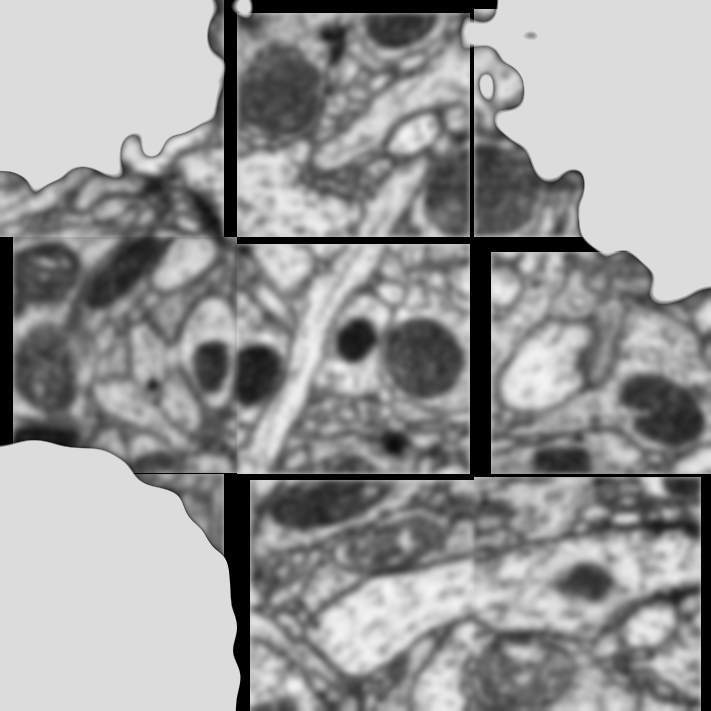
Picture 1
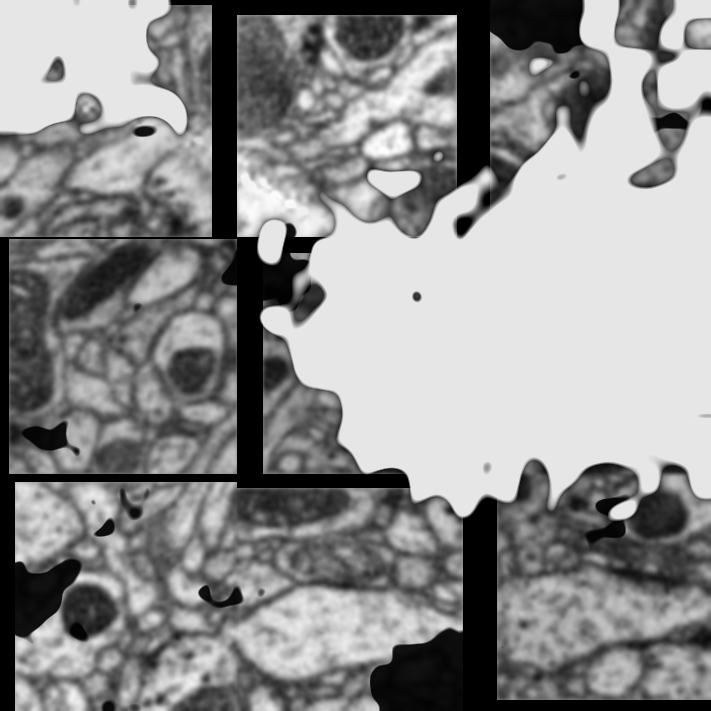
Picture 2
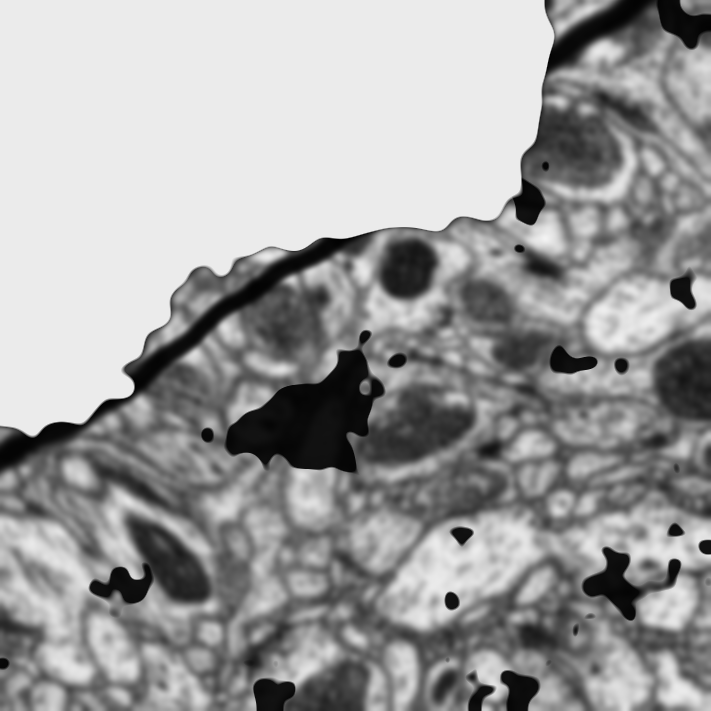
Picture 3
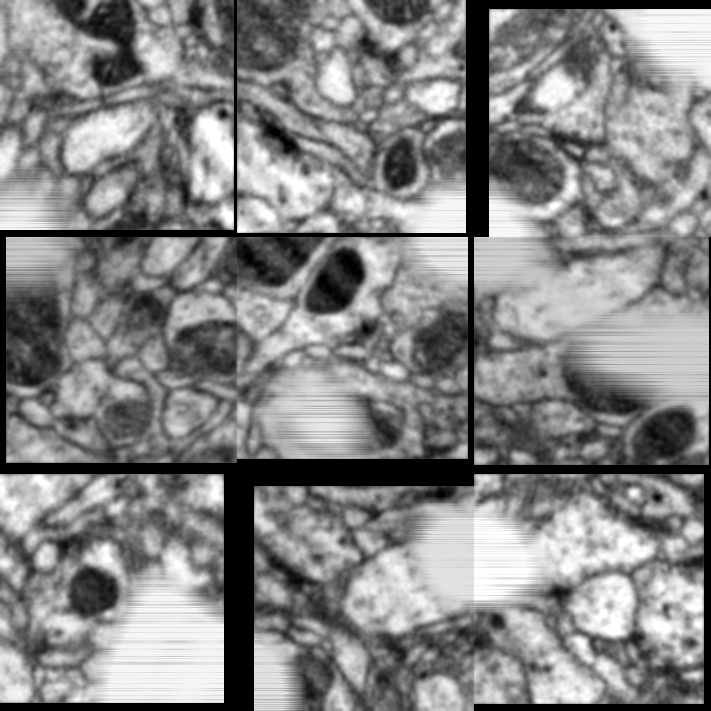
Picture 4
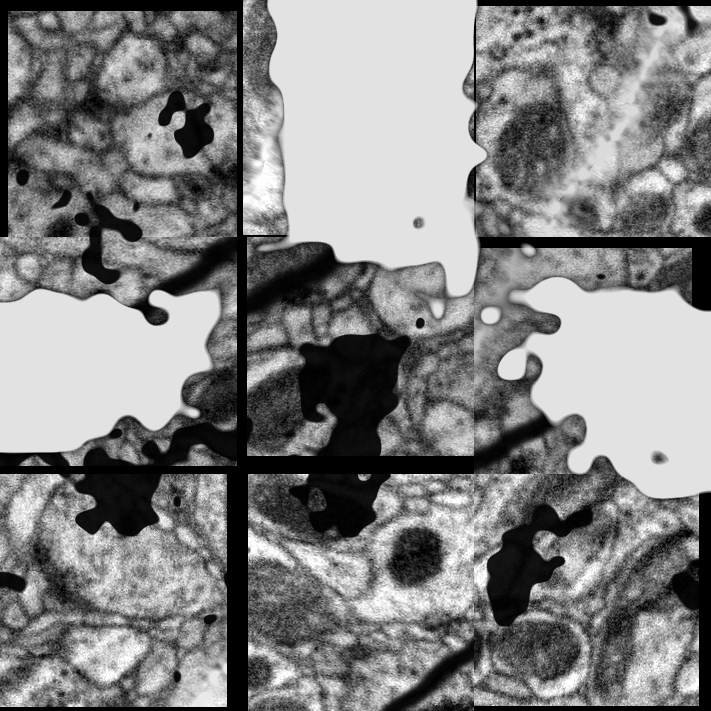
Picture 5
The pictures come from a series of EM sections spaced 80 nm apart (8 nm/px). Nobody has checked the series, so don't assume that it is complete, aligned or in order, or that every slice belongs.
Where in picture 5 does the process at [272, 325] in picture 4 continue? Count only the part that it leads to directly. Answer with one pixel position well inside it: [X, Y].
[341, 573]

